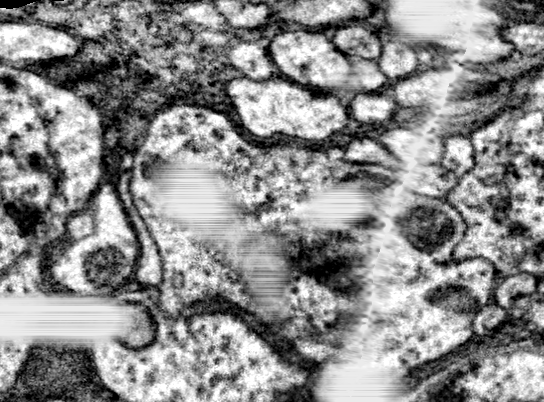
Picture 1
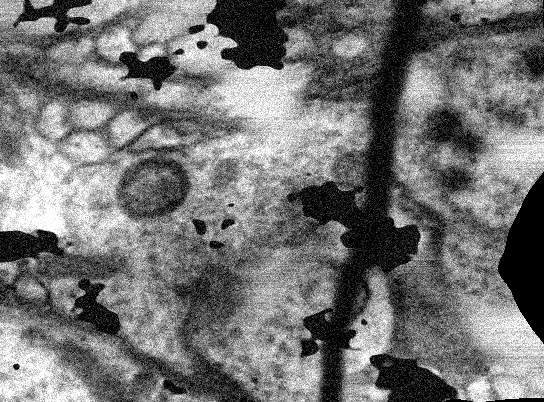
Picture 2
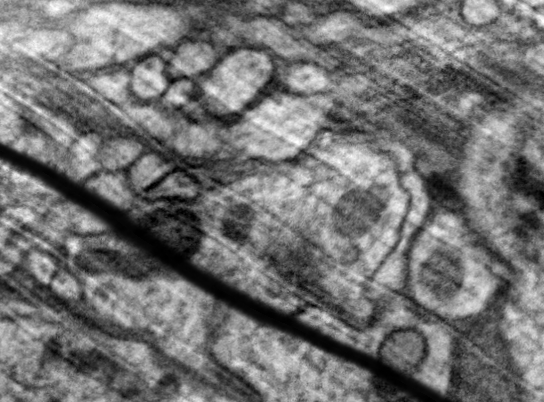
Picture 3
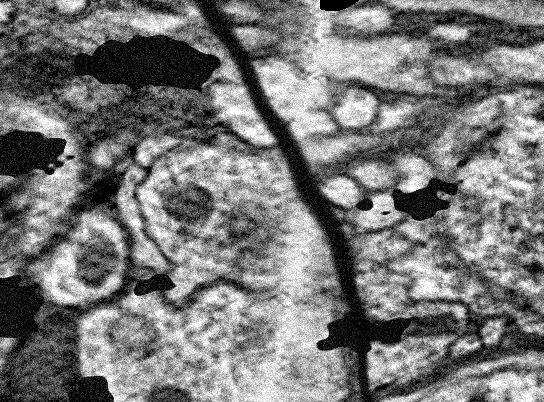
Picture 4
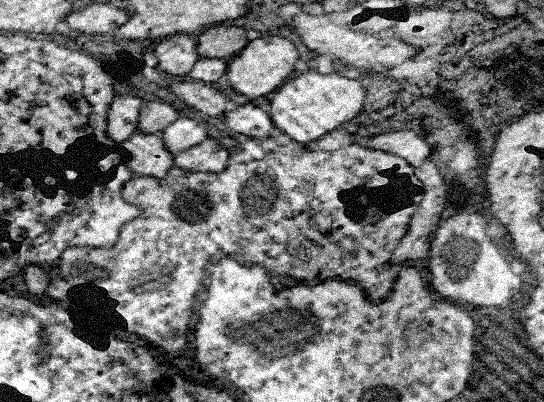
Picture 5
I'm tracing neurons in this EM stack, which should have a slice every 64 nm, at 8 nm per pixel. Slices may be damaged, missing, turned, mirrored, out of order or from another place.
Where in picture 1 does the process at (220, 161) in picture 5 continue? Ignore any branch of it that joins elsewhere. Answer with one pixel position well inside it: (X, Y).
(367, 151)

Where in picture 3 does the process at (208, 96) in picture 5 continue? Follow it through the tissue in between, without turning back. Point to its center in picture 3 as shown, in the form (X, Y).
(151, 120)

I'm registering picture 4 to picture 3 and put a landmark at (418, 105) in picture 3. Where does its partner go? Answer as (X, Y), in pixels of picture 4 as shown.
(129, 98)

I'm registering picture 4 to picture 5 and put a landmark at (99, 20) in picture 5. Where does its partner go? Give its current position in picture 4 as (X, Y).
(441, 72)

